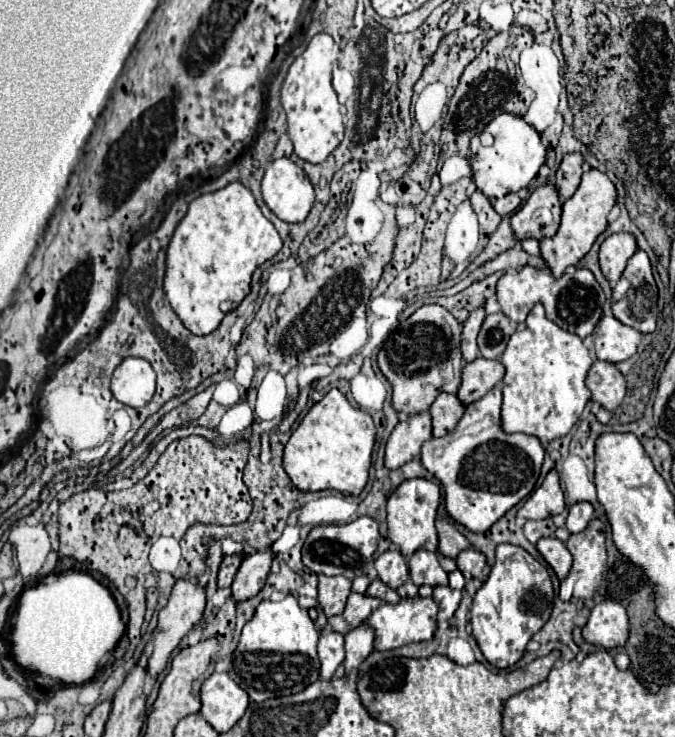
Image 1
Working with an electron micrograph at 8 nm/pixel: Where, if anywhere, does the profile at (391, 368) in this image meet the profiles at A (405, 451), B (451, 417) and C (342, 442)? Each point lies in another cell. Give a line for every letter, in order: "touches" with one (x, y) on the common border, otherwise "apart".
A: touches (416, 413)
B: touches (437, 396)
C: apart

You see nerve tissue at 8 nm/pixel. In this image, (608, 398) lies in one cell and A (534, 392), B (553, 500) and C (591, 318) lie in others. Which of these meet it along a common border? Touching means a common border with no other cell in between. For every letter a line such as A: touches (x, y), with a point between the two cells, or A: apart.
A: touches (585, 382)
B: apart
C: apart

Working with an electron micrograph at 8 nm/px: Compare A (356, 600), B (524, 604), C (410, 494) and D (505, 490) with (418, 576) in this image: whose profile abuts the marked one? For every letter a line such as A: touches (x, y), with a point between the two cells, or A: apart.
A: apart
B: apart
C: touches (420, 549)
D: apart

